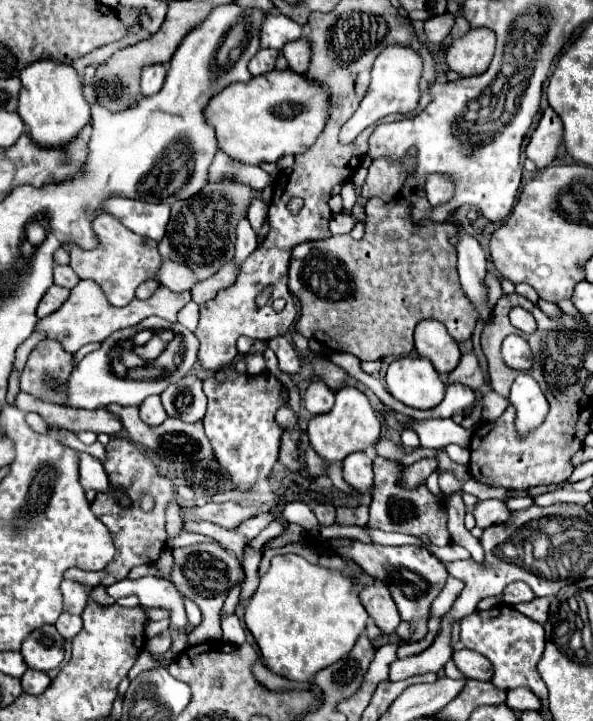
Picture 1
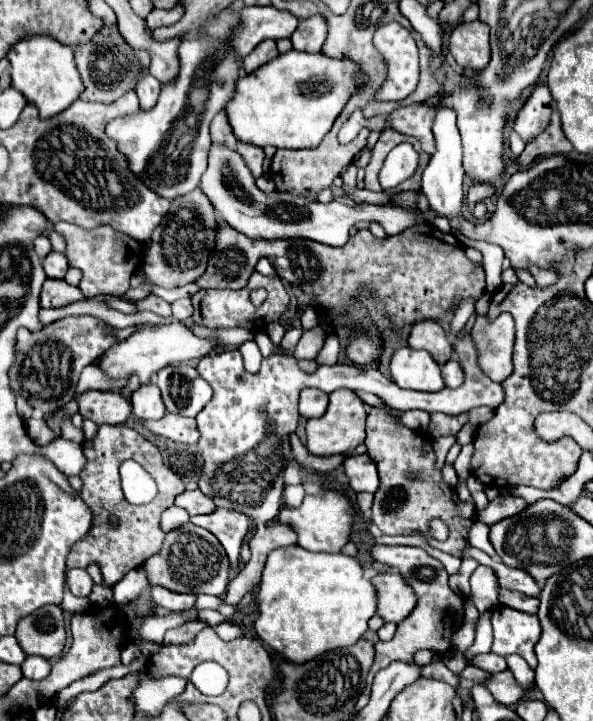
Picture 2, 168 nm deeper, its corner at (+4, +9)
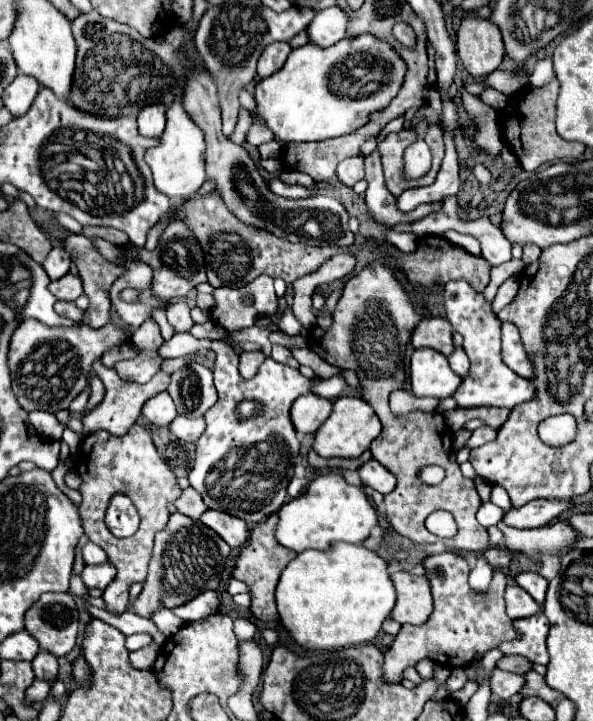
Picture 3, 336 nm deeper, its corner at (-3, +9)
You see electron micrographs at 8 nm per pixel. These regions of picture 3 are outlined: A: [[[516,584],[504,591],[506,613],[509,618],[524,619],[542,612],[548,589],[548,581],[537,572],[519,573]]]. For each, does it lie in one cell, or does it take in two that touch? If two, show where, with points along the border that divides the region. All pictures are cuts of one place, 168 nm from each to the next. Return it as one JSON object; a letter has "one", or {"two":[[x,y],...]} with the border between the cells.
{"A":{"two":[[515,584],[521,586],[541,606]]}}

